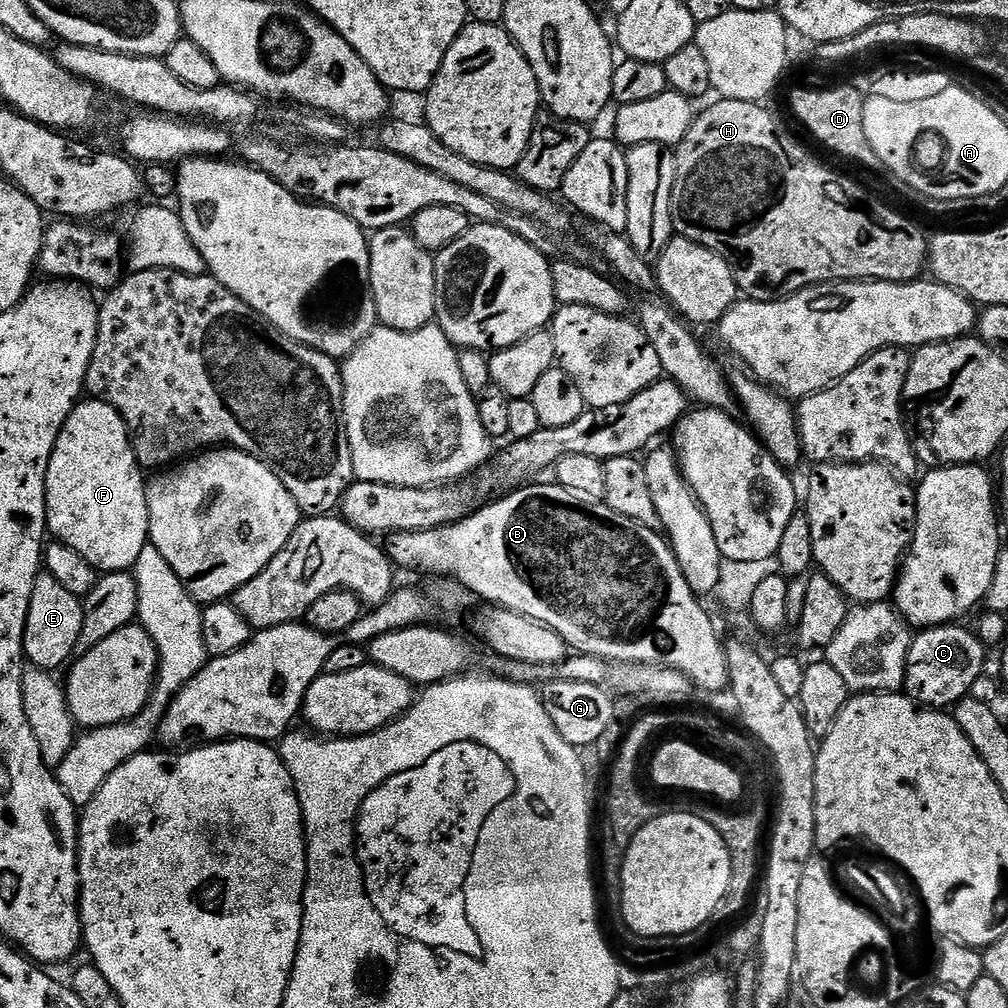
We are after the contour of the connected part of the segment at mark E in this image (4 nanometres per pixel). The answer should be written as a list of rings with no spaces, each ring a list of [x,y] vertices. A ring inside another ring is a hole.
[[[41,571],[34,582],[34,594],[30,594],[30,610],[26,614],[25,661],[31,667],[42,668],[50,673],[55,673],[56,668],[62,667],[64,663],[67,665],[73,659],[72,651],[80,648],[83,621],[83,599],[70,594],[70,590],[65,590],[62,582],[58,582],[58,578],[54,578],[48,571]]]

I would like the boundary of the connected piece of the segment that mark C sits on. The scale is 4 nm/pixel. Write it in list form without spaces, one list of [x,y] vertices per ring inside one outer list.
[[[959,623],[940,624],[937,628],[926,628],[917,631],[909,646],[908,661],[905,666],[905,680],[903,691],[910,699],[915,700],[917,705],[928,710],[948,710],[955,706],[959,700],[964,699],[973,691],[972,687],[980,680],[984,672],[984,652],[986,645],[980,641],[971,627],[960,628]]]

